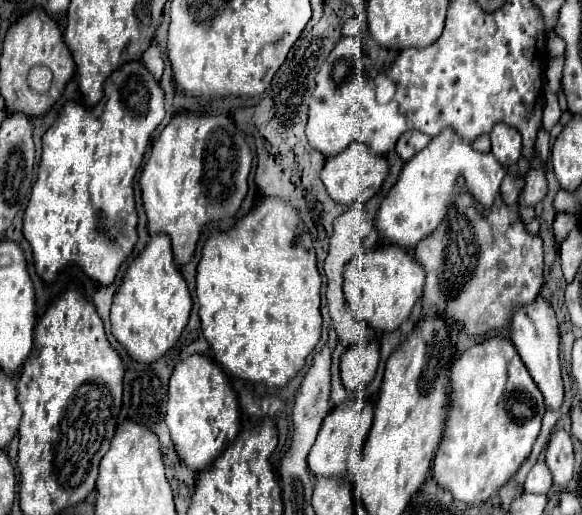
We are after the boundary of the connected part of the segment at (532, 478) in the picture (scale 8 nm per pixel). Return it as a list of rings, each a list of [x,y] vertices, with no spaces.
[[[542,458],[528,472],[526,482],[524,482],[524,490],[532,492],[532,494],[548,494],[552,490],[552,474],[548,472],[548,466]]]

